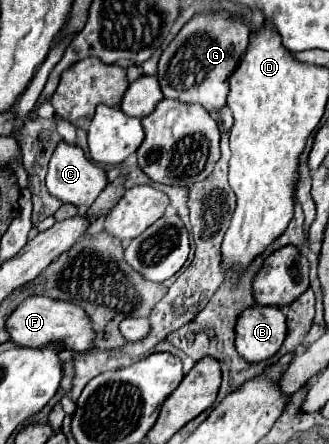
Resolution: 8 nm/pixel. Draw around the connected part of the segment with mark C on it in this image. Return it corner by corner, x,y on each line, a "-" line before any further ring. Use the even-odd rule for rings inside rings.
65,141
59,143
59,147
55,149
49,161
49,171
47,171
47,191
53,197
57,197
63,203
71,203
71,205
87,209
97,199
97,195
105,189
105,185
107,185
105,171
93,161
89,161
81,147
67,145

